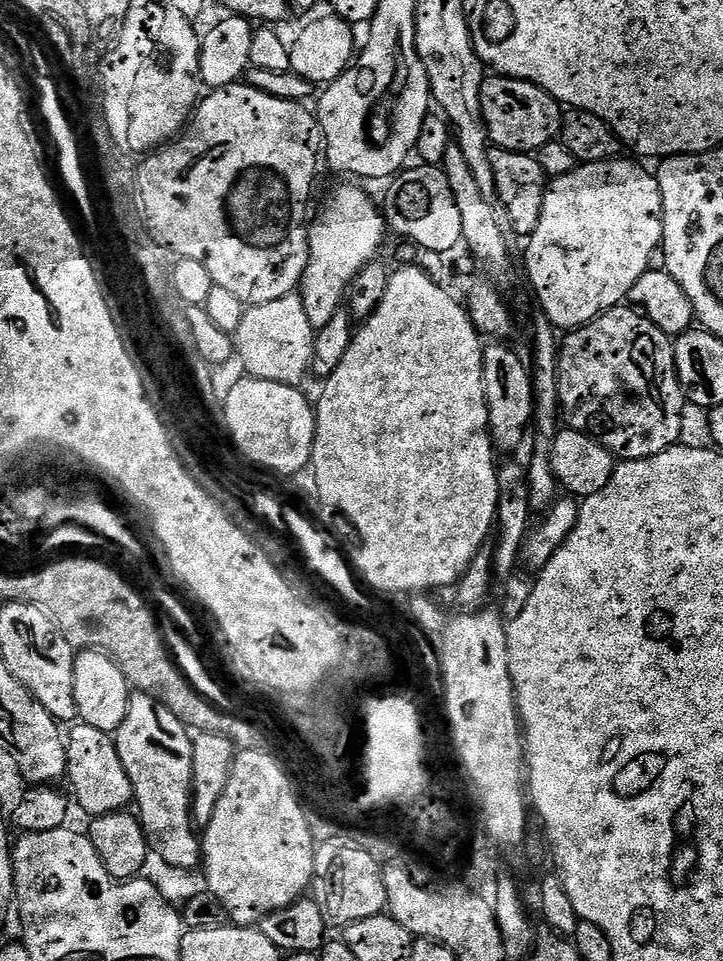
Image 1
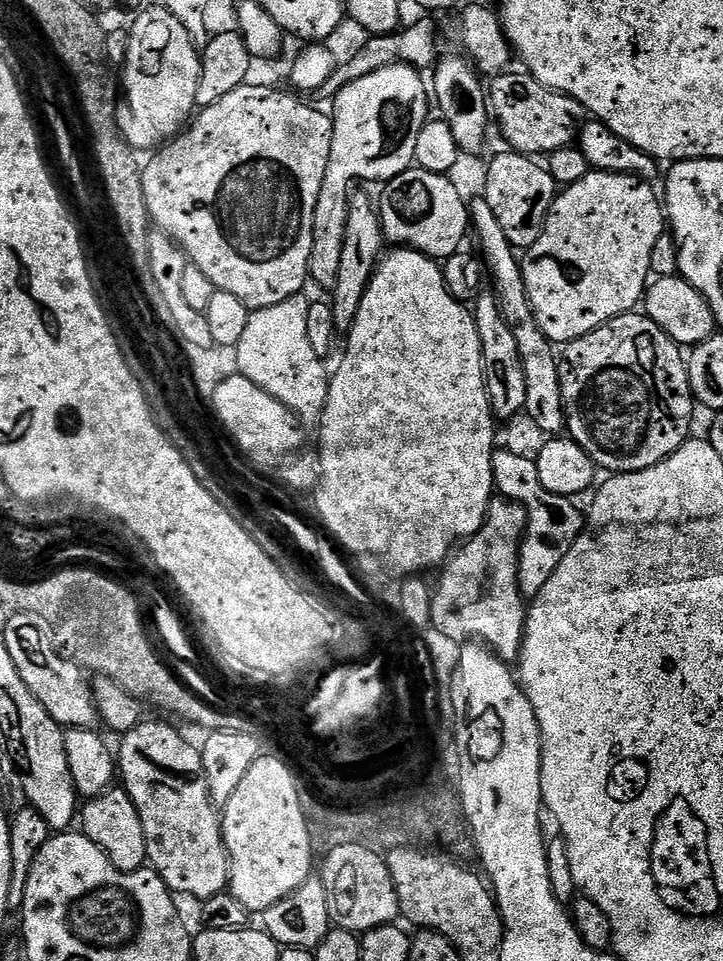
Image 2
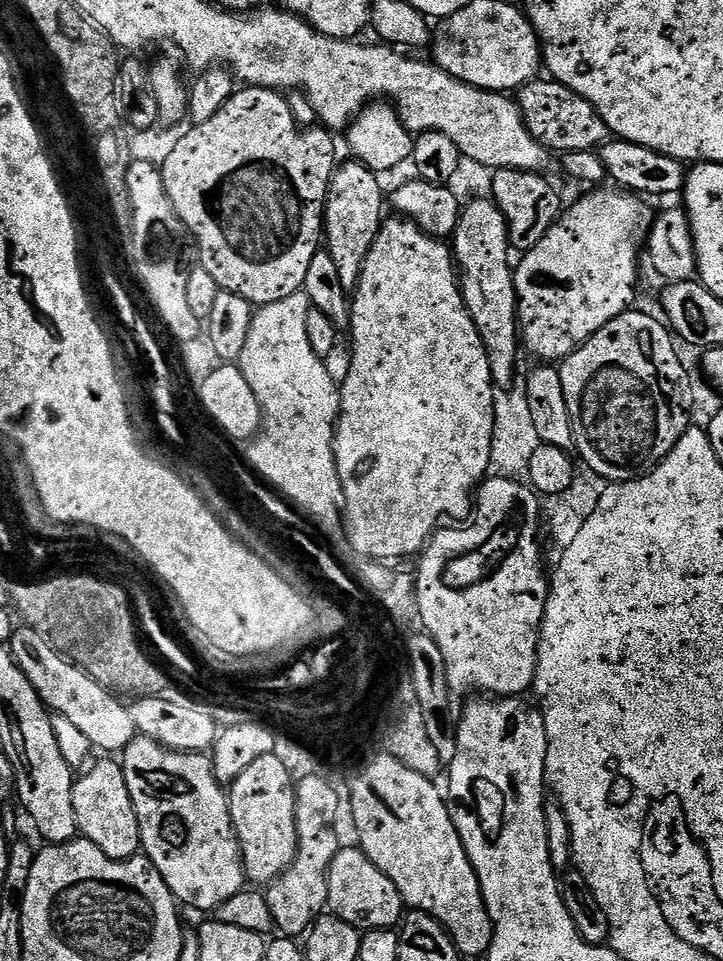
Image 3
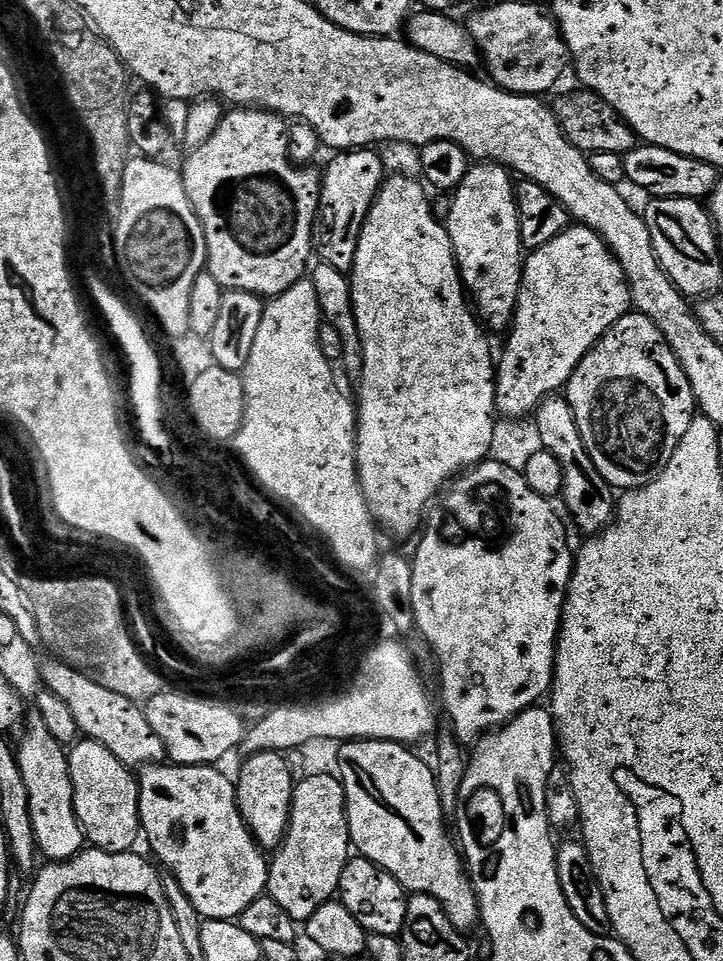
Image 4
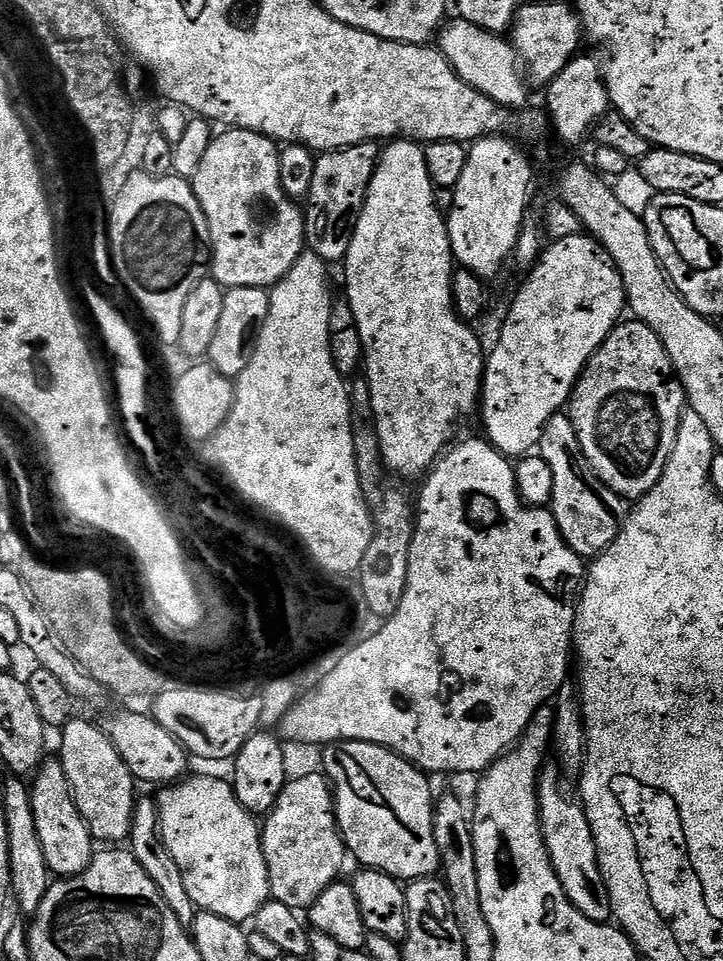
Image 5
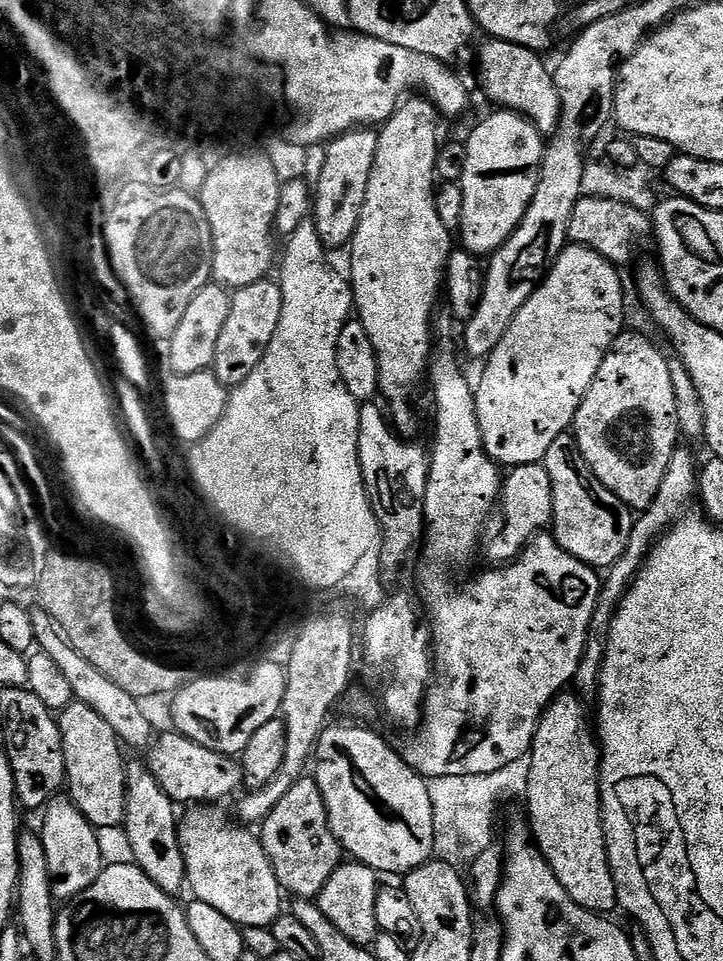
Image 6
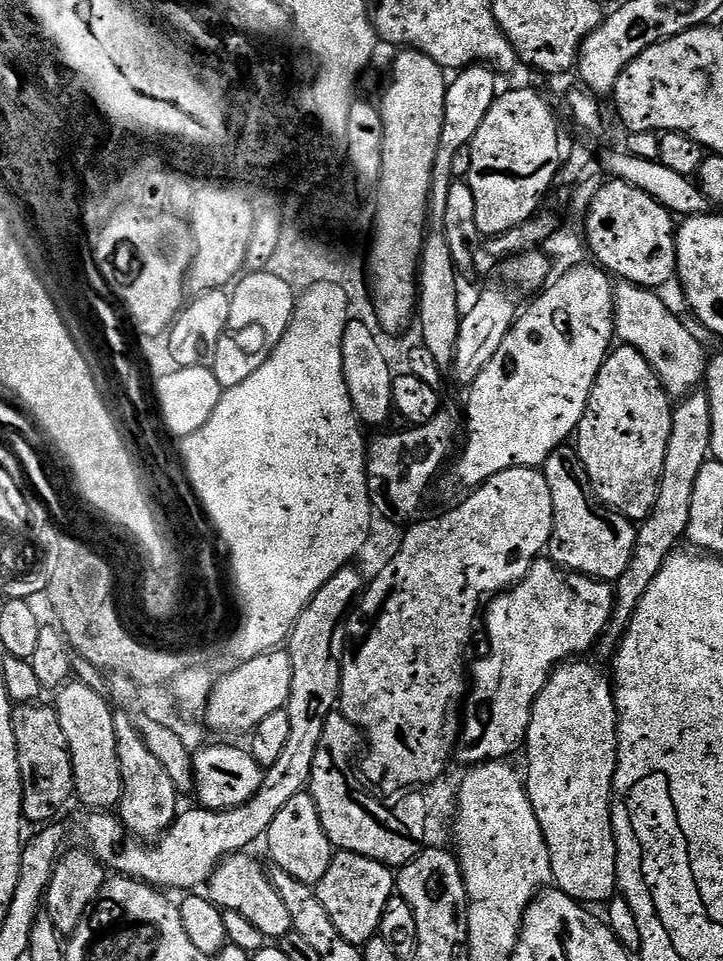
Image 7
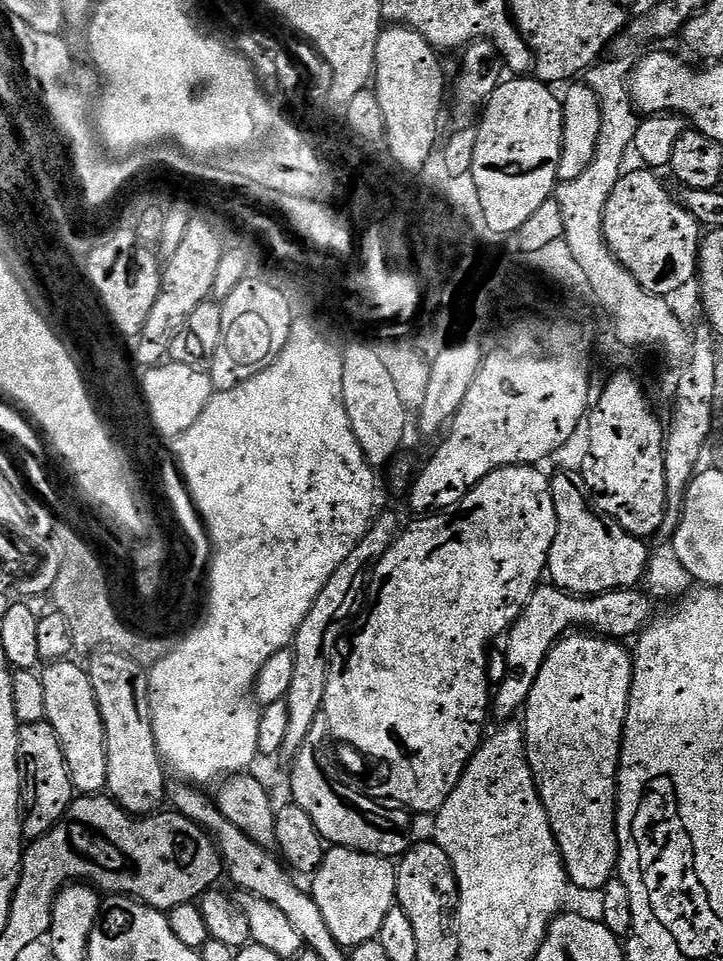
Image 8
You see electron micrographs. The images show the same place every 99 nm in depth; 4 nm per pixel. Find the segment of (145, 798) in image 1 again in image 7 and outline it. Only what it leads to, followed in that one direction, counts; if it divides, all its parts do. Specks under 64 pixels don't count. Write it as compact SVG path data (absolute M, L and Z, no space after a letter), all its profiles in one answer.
M229 854L220 861L220 865L212 871L212 879L206 885L207 895L224 912L242 914L258 930L262 930L265 938L279 938L292 931L292 919L282 898L278 898L278 890L272 885L272 877L255 860L252 854Z

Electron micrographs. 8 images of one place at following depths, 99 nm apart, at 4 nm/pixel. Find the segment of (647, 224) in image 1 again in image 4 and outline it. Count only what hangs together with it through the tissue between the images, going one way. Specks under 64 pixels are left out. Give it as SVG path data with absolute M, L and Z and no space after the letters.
M570 226L562 234L558 234L558 238L546 242L546 246L531 249L531 251L527 253L524 261L524 277L520 283L520 293L518 294L518 302L516 303L516 314L512 318L510 331L507 333L507 336L509 335L508 341L504 344L504 353L502 353L501 356L499 353L498 363L496 364L497 413L499 413L501 417L509 420L531 417L539 404L542 403L547 396L559 393L561 389L567 385L568 379L574 374L578 362L582 362L584 355L586 355L622 317L628 315L631 302L632 295L628 293L628 283L624 277L622 266L613 258L608 245L604 243L604 239L594 230L583 226Z

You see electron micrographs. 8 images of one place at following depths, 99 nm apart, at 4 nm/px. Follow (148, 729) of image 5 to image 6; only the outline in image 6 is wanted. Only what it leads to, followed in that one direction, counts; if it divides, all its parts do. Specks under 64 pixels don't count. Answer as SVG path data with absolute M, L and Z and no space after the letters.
M175 730L163 733L147 749L146 763L154 778L158 778L162 790L166 790L178 806L212 806L224 802L220 800L227 796L235 797L244 784L244 769L240 767L239 759L215 753Z

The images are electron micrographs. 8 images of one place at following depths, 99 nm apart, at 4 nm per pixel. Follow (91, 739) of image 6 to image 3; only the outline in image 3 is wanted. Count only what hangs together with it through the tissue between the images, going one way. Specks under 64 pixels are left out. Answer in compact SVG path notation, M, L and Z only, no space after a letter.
M100 759L104 760L98 761L96 765L93 763L83 773L85 776L81 780L79 777L72 785L72 805L74 806L76 827L83 839L94 842L94 846L98 846L98 850L102 850L102 854L106 854L110 859L129 860L131 856L135 856L141 851L138 814L134 814L134 802L130 798L130 790L126 790L126 778L124 777L123 767L117 761L116 764L112 761L115 759Z

